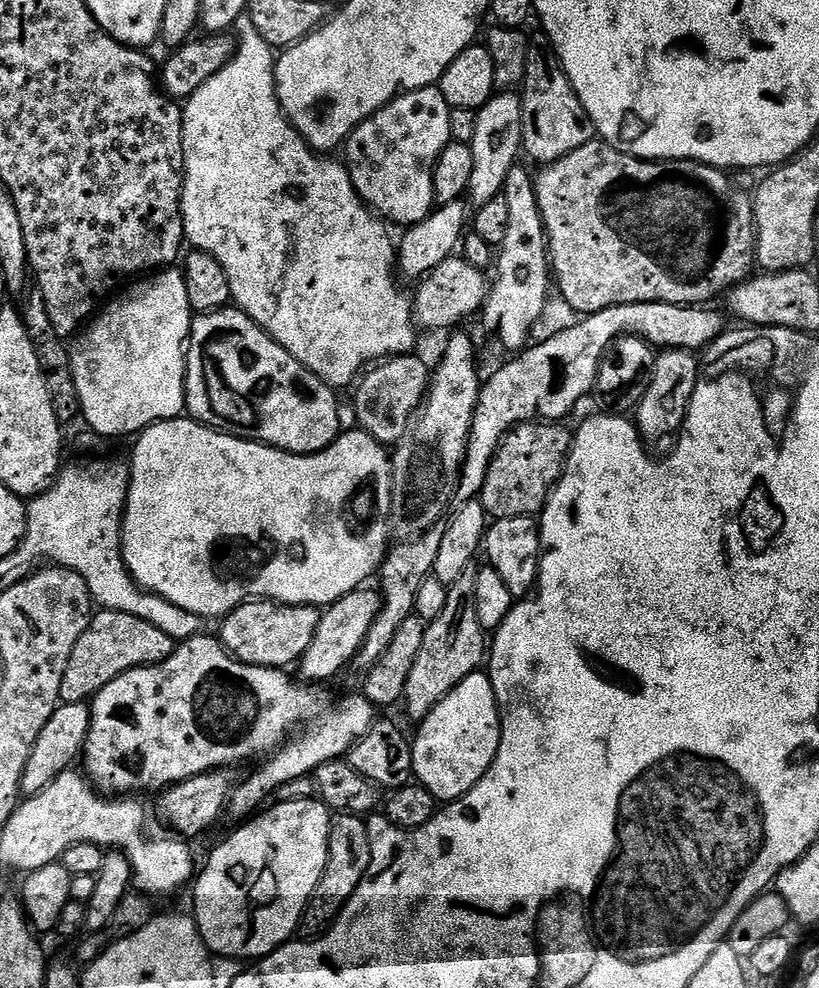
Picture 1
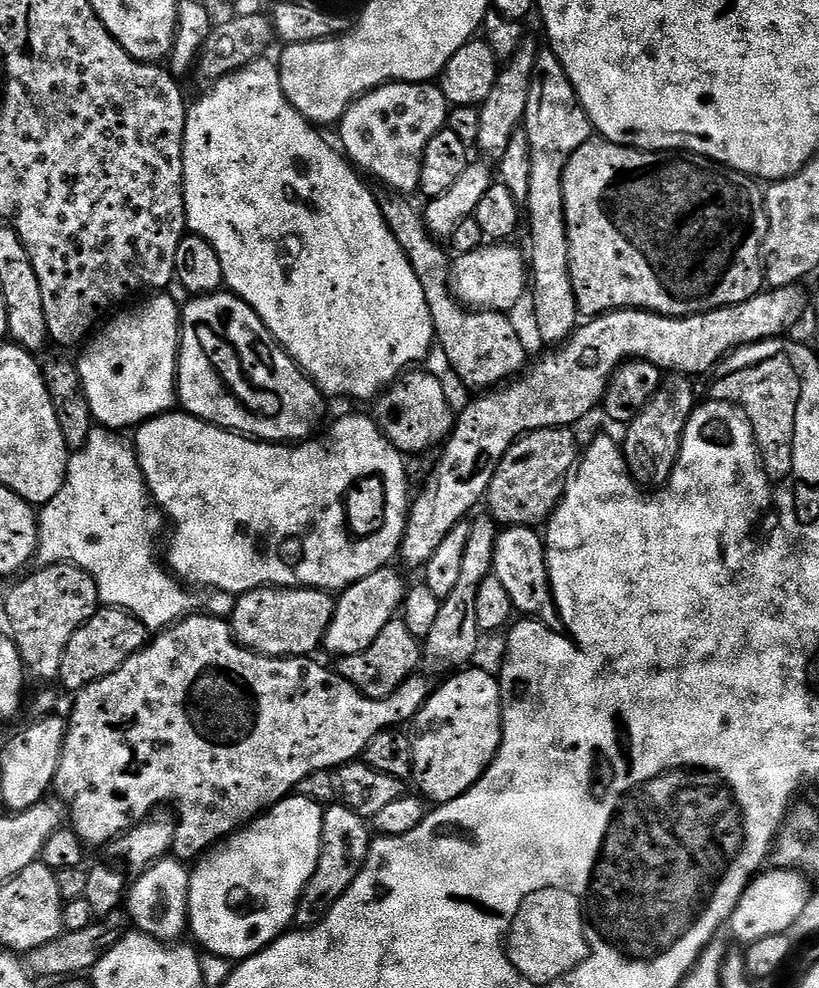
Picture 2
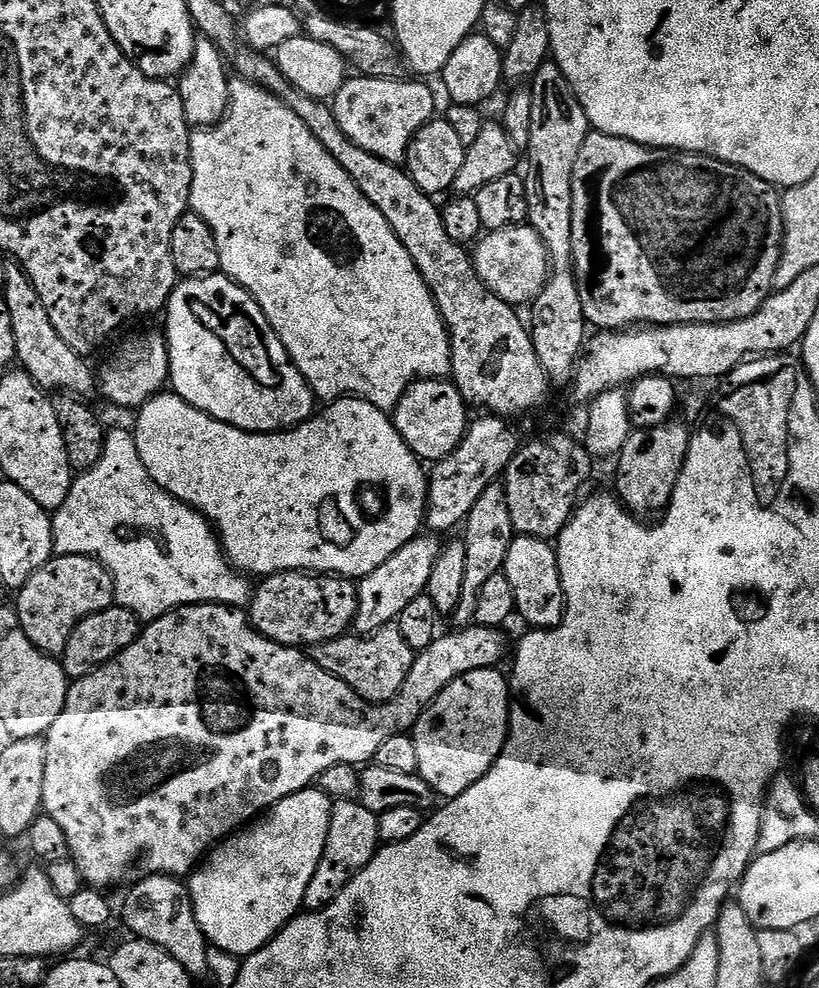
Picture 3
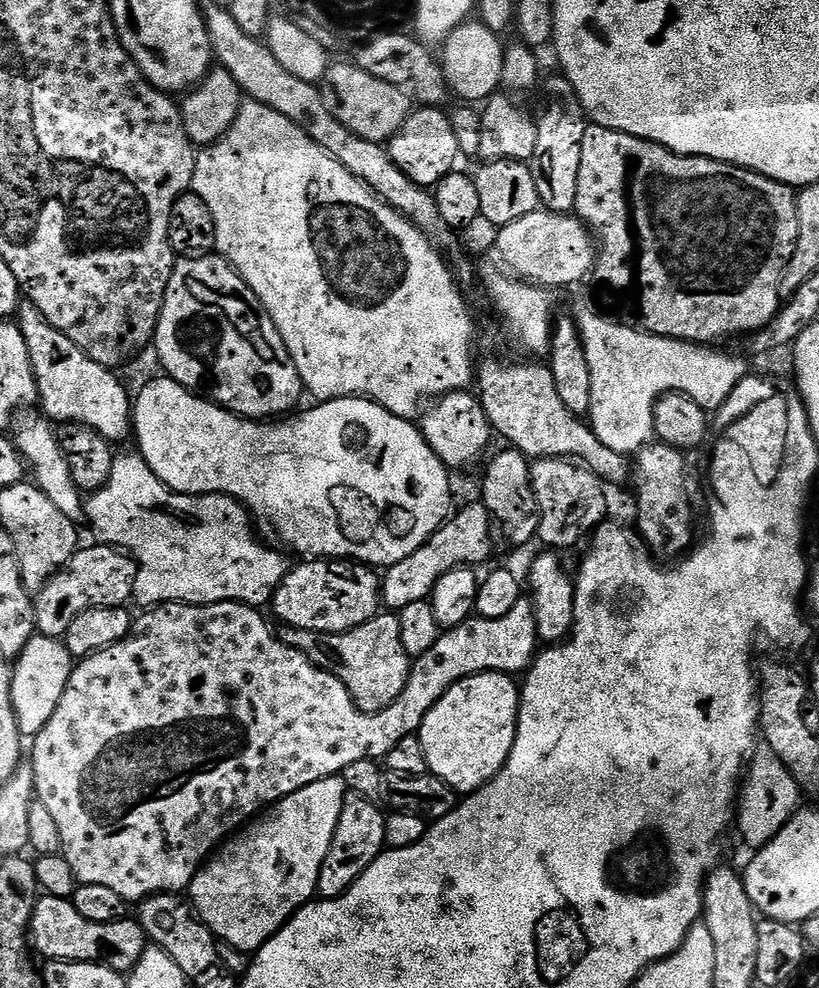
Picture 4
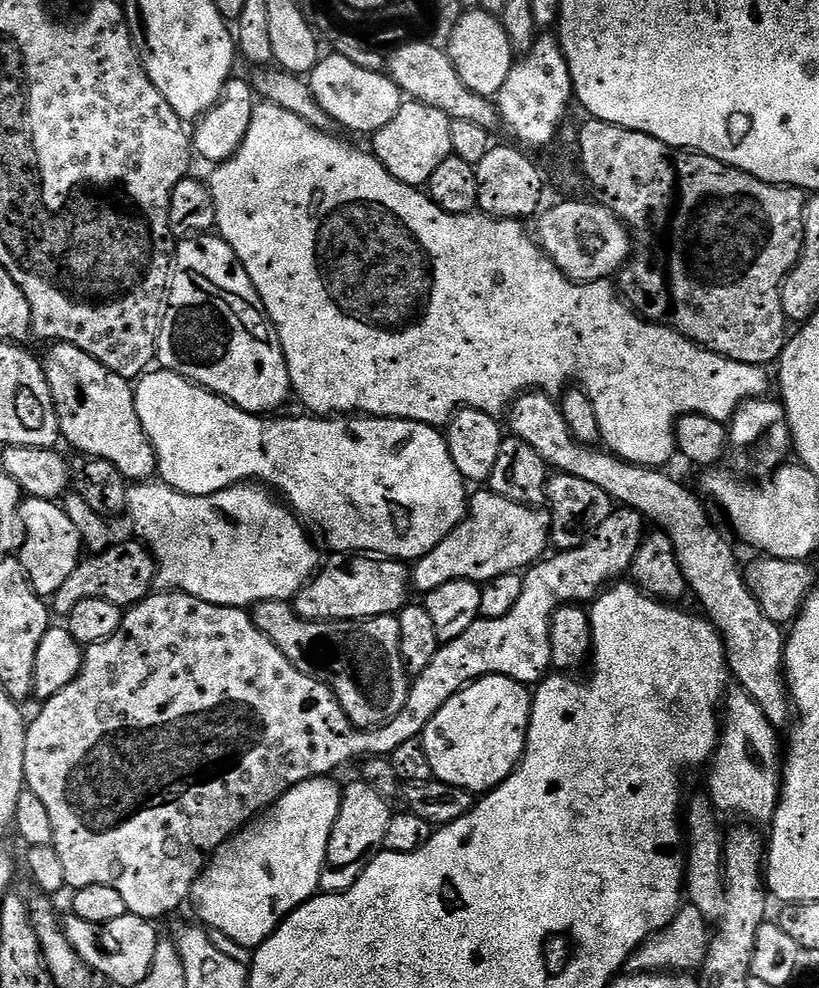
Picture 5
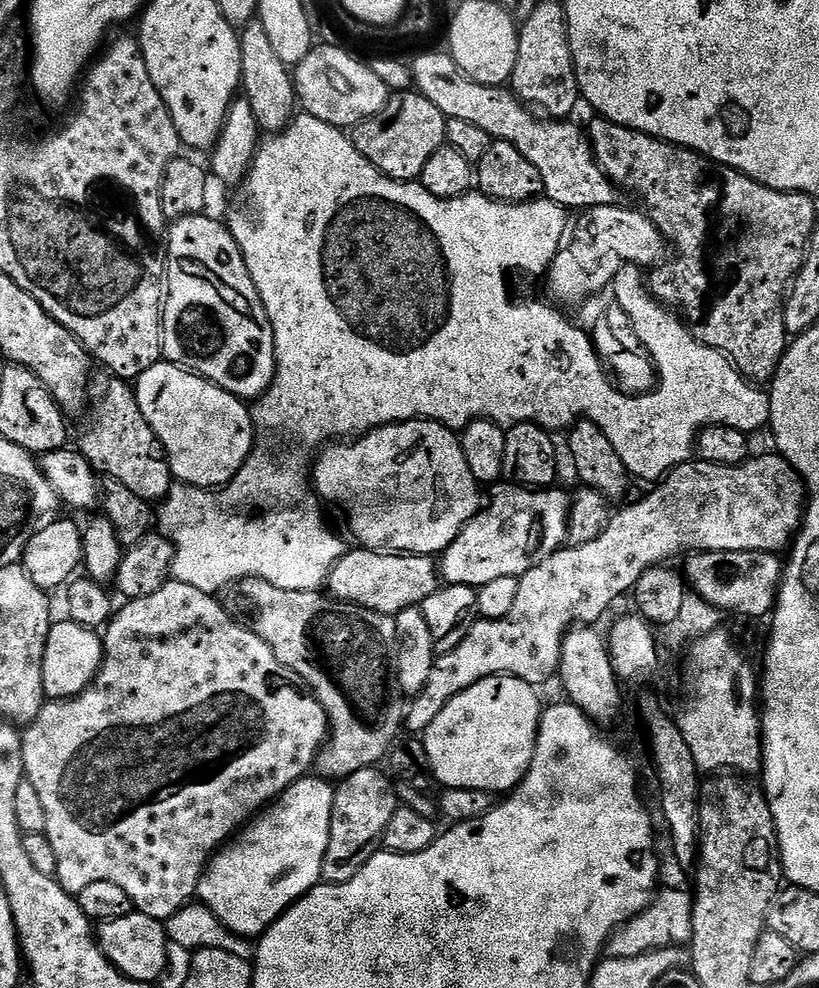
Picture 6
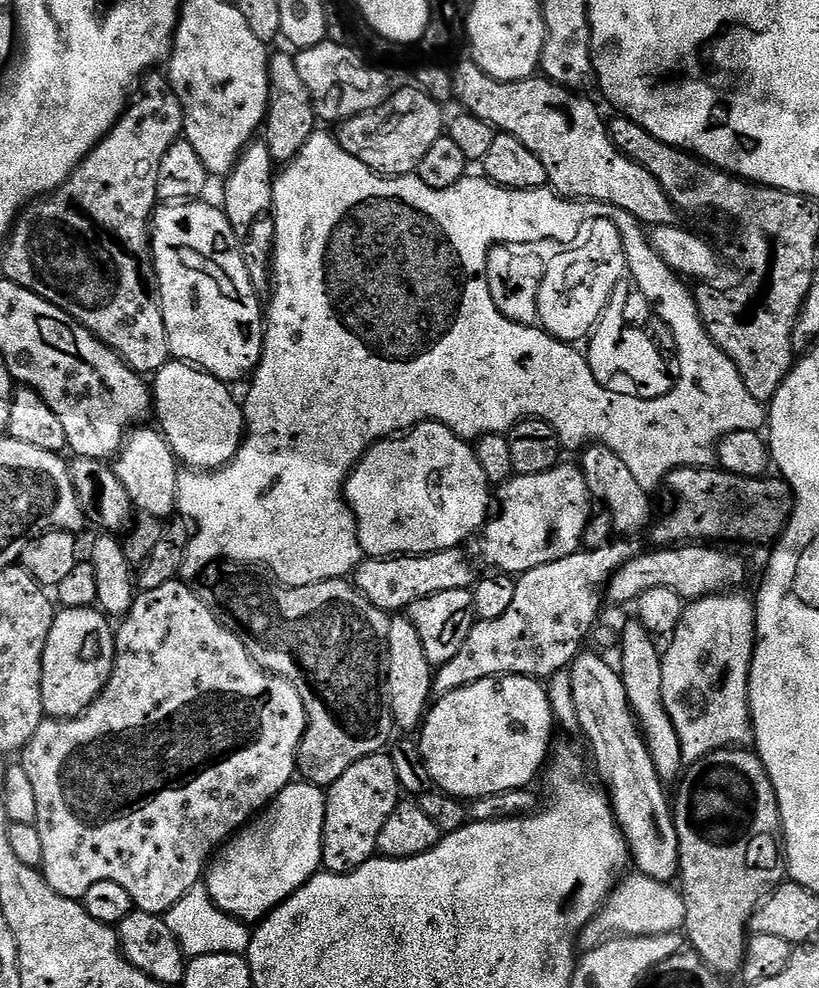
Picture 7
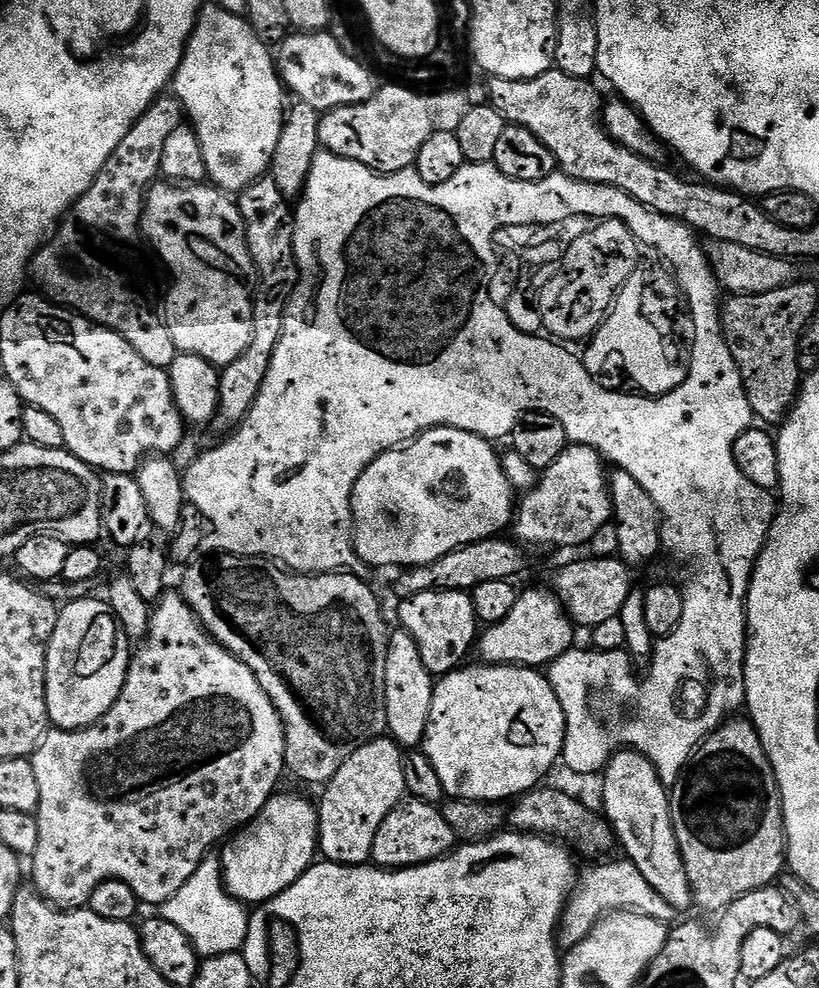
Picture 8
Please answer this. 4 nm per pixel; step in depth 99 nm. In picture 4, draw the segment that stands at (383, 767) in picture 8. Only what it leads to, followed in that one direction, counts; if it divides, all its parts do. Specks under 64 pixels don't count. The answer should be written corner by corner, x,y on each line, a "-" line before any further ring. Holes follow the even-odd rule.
355,794
345,795
342,814
338,818
338,826
334,830
332,848
322,862
322,870
316,883
317,893
325,900
341,896
344,891
362,875
386,845
386,816
380,813
381,805
374,800
367,800

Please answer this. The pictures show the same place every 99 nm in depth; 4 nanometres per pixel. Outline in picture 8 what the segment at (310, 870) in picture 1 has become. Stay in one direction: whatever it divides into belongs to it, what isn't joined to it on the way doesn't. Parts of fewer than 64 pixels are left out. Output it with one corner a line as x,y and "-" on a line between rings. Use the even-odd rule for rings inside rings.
273,794
262,806
260,813
246,825
243,825
223,845
224,853
218,856
220,870
224,874
224,886
228,893
245,906
259,906
272,900
282,890
286,890
298,878
311,868
318,856
318,837
320,835
320,814
315,803
304,796
280,796

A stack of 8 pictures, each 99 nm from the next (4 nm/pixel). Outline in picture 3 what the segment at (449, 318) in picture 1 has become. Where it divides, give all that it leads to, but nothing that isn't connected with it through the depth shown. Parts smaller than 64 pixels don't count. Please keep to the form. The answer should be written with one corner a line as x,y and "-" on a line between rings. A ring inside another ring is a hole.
531,225
493,229
477,241
475,248
472,254
475,269
492,293
503,300
508,296
524,296
529,302
536,300
545,286
550,265
545,244

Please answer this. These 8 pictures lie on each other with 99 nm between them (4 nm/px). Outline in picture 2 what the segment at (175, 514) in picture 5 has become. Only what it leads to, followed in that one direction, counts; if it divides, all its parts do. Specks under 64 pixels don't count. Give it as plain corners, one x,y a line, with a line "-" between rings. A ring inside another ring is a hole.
93,427
90,438
69,455
68,477
62,490
58,490
58,494
54,494
54,498
50,498
50,502
38,512
40,529
35,563
40,566
75,564
82,571
89,572
98,586
101,605
123,608
131,616
138,617
149,630
170,628
177,620
201,610
221,618
227,617
236,604
233,593
213,591
211,594
197,594
178,582
162,563
161,557
160,560
156,557
156,543
164,532
164,524
166,532
166,517
159,507
154,506
135,447
120,436
123,435
111,428

